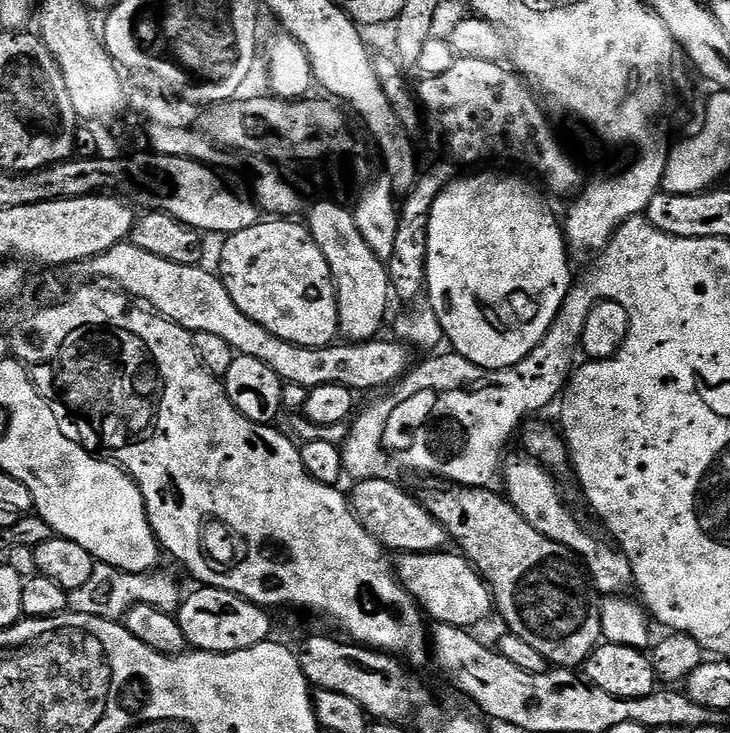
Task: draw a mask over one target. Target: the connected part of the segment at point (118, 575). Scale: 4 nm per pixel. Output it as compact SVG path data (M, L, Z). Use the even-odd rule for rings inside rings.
M97 563L94 574L78 590L68 593L68 607L78 614L90 614L98 618L119 621L134 606L145 604L163 612L175 613L180 607L182 591L161 570L151 572L123 572L109 564Z

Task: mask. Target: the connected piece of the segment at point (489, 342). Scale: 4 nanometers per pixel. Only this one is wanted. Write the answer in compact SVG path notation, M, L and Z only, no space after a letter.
M480 172L477 176L453 179L445 185L429 212L426 304L434 310L438 322L442 322L444 339L449 345L452 343L451 351L485 370L509 368L522 362L522 358L526 358L526 354L537 348L542 338L548 335L563 300L570 296L568 287L572 284L572 268L568 265L568 256L570 257L570 249L564 239L561 221L552 213L551 206L536 193L535 186L527 184L522 177L503 176L500 172Z

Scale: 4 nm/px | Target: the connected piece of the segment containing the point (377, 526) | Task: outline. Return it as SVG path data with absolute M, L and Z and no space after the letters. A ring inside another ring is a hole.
M392 478L383 480L357 480L351 486L352 512L362 526L380 543L380 547L401 552L438 552L449 543L448 533L441 524L424 509L415 495L403 492Z

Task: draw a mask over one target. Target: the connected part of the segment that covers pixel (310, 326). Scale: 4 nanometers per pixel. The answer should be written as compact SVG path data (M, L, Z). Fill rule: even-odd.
M268 218L250 226L250 230L242 230L227 237L223 241L224 249L220 252L218 275L224 281L230 298L234 298L234 306L238 306L238 310L242 310L246 318L254 318L258 326L266 326L270 334L291 344L307 348L327 348L337 339L340 326L336 285L332 282L332 271L322 250L318 250L307 227L303 223L296 223L300 222L292 218Z

